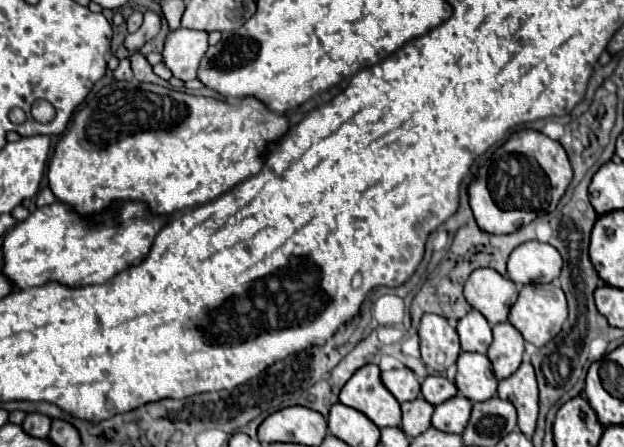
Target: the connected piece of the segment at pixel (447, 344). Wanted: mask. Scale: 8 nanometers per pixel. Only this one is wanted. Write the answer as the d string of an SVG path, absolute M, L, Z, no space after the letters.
M424 314L420 328L420 354L428 368L444 372L450 364L456 362L460 354L458 332L448 324L444 316Z

